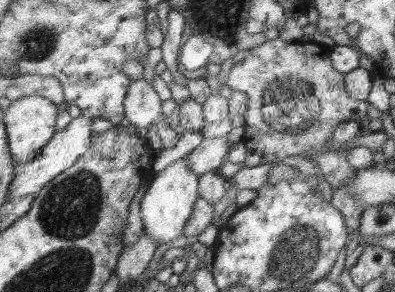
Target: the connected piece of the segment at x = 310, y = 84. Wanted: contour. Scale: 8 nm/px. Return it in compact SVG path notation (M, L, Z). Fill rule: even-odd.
M279 35L249 51L245 60L231 69L225 85L234 91L246 92L250 97L242 140L249 147L245 165L268 165L292 155L316 161L333 187L332 202L346 217L350 235L354 237L353 233L360 231L362 217L368 209L368 205L358 201L348 189L350 178L354 178L360 169L350 161L352 148L330 151L327 145L334 141L334 132L342 122L368 119L371 103L354 99L347 88L346 74L334 66L332 53L332 47L313 41L290 42Z

